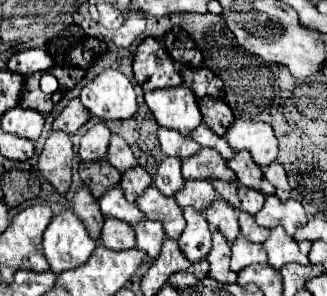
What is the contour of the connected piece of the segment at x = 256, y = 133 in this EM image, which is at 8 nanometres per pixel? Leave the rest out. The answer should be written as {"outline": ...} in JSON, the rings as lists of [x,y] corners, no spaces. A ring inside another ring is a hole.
{"outline":[[[235,119],[233,127],[225,133],[225,139],[235,151],[247,149],[253,155],[253,161],[261,167],[267,167],[277,159],[277,139],[269,123]]]}

